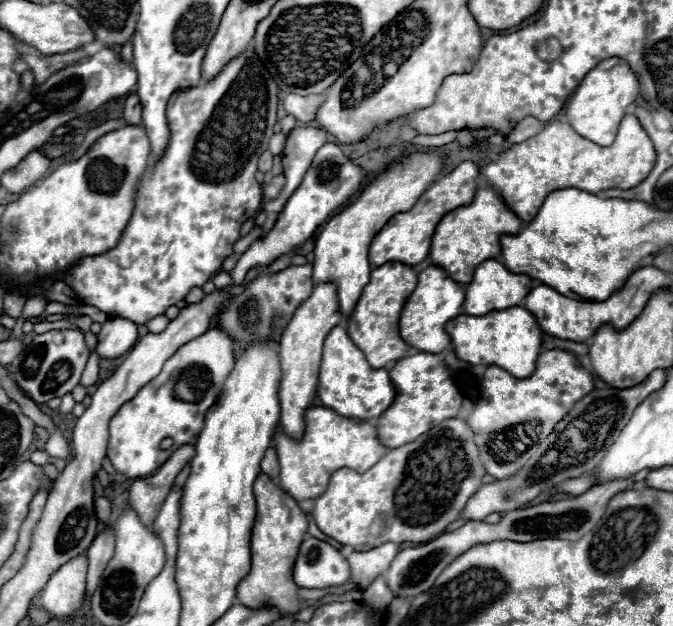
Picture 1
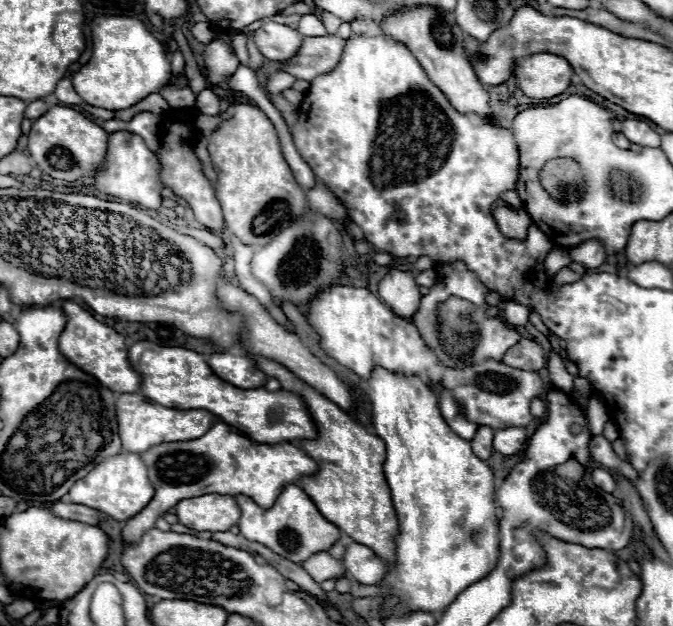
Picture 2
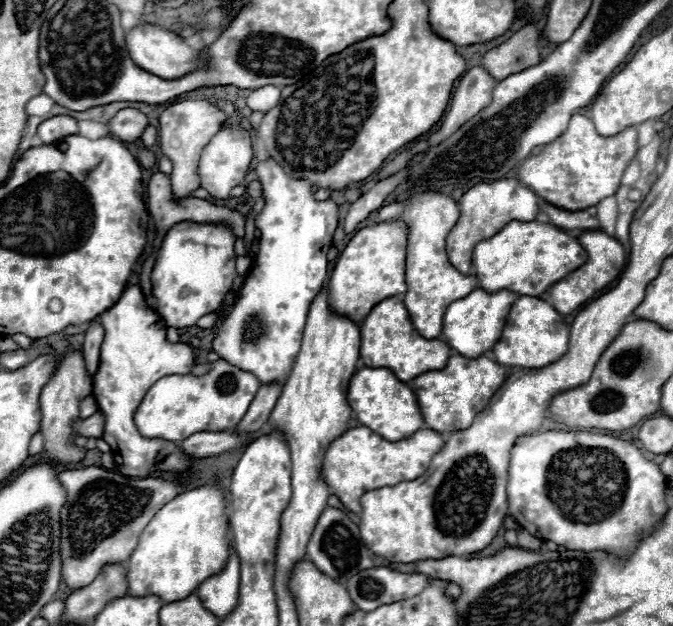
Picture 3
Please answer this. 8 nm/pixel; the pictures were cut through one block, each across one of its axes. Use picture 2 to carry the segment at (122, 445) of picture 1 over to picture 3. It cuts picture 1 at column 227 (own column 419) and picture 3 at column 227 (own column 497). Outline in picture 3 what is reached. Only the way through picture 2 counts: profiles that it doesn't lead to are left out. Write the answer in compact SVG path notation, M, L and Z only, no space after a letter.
M220 358L204 376L172 374L158 380L142 398L142 404L134 414L134 422L144 436L172 442L182 442L194 432L222 432L234 428L242 420L258 388L260 382L254 374L244 372Z

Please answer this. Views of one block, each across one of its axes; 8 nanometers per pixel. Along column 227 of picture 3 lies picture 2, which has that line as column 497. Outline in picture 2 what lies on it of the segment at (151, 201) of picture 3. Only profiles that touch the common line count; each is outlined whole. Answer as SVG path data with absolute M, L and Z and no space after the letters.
M496 208L494 220L506 238L516 238L516 240L524 240L528 234L528 228L532 226L530 216L522 208L520 210Z

